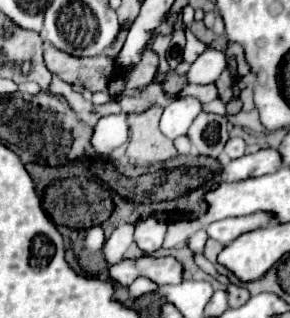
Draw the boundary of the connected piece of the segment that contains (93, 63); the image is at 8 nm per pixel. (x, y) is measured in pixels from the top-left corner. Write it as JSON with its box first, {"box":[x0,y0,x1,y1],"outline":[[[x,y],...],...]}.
{"box":[45,44,113,92],"outline":[[[45,44],[45,64],[63,82],[81,82],[91,92],[105,92],[113,72],[113,62],[107,56],[77,58],[51,44]]]}

